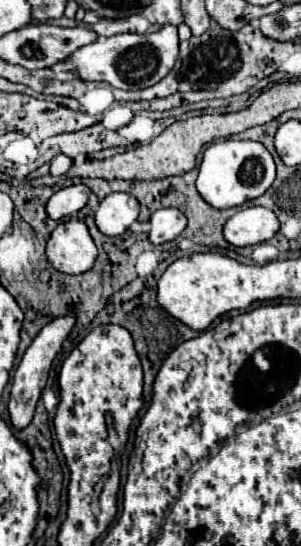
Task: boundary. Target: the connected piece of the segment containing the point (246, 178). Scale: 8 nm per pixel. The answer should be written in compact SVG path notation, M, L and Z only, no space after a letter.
M225 139L213 143L205 151L203 163L199 167L197 191L211 207L227 209L261 197L273 185L273 181L275 181L275 161L263 143Z

